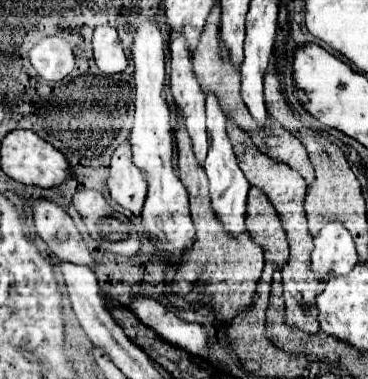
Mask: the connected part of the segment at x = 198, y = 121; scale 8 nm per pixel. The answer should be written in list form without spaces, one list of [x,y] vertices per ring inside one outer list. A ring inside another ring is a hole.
[[[172,31],[170,33],[170,91],[172,97],[176,101],[176,105],[180,105],[182,115],[186,119],[186,129],[192,137],[192,145],[194,145],[194,153],[198,163],[204,163],[206,159],[206,149],[208,149],[208,139],[206,139],[206,113],[204,113],[204,93],[202,87],[196,79],[196,73],[192,69],[190,63],[190,51],[186,45],[186,37],[180,31]]]

